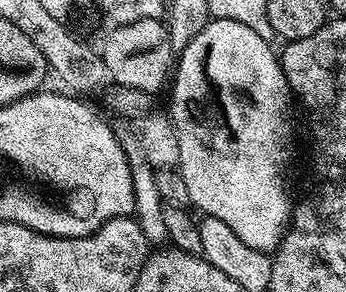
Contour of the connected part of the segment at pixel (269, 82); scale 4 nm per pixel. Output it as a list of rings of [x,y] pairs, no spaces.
[[[212,18],[204,25],[202,32],[198,32],[198,36],[190,40],[188,47],[179,51],[178,61],[174,66],[174,77],[170,82],[170,86],[172,84],[170,117],[178,132],[180,153],[178,169],[182,180],[186,180],[186,192],[190,192],[192,206],[200,209],[201,215],[217,218],[229,225],[246,244],[250,244],[250,248],[258,248],[265,252],[275,251],[280,241],[284,239],[288,232],[288,224],[292,220],[294,205],[293,199],[288,199],[288,145],[292,142],[292,122],[288,119],[288,113],[292,110],[292,102],[294,106],[294,95],[288,86],[284,69],[280,67],[277,51],[275,49],[272,51],[270,47],[272,46],[268,40],[258,36],[258,33],[254,32],[253,28],[248,28],[246,24],[238,23],[236,20]]]

